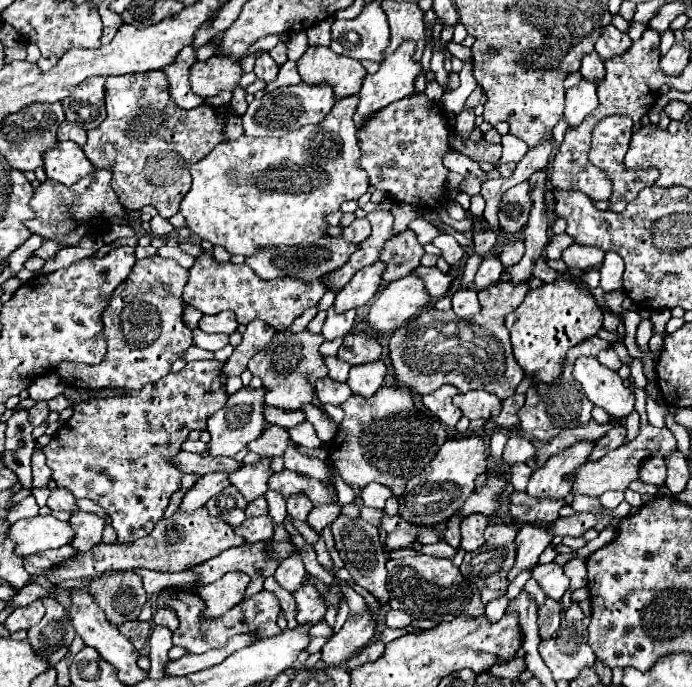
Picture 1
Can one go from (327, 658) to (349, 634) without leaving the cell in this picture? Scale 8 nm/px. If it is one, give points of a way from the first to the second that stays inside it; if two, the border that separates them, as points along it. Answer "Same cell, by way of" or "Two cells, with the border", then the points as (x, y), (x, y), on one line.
Same cell, by way of (339, 644)

